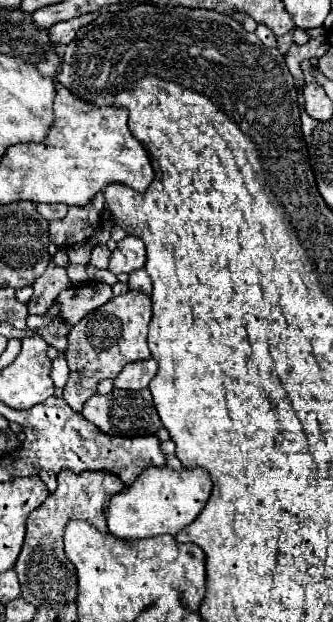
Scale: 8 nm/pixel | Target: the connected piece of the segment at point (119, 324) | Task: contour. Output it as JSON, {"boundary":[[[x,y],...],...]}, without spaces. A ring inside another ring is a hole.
{"boundary":[[[127,291],[125,295],[113,297],[101,309],[87,313],[67,335],[67,363],[71,369],[69,381],[63,391],[63,399],[73,411],[81,411],[85,401],[97,393],[99,381],[111,377],[115,379],[131,361],[149,359],[147,347],[147,325],[151,321],[151,297],[137,291]]]}

